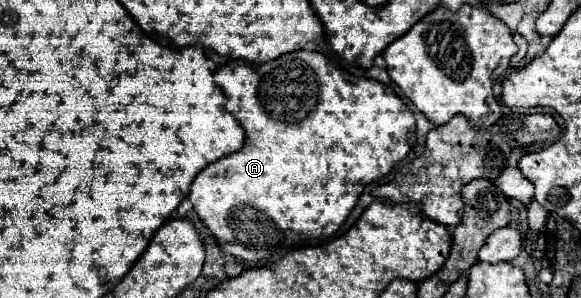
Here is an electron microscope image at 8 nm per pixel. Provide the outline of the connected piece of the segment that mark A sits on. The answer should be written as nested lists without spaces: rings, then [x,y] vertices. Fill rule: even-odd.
[[[301,49],[301,51],[285,53],[279,59],[269,61],[269,63],[243,63],[241,59],[229,61],[229,63],[217,67],[215,83],[221,87],[221,91],[225,95],[225,109],[245,129],[245,145],[241,151],[235,151],[227,157],[221,157],[215,163],[209,163],[203,171],[199,171],[197,179],[193,179],[193,183],[191,183],[189,201],[193,203],[193,209],[197,211],[201,221],[211,229],[211,233],[219,241],[219,247],[227,255],[233,255],[233,257],[243,259],[243,261],[267,261],[267,259],[271,261],[271,259],[281,257],[275,253],[287,249],[285,245],[297,245],[301,241],[323,241],[323,239],[335,235],[335,231],[345,223],[351,209],[355,207],[363,187],[371,181],[385,177],[399,161],[403,161],[407,157],[407,153],[411,151],[413,141],[415,141],[415,117],[391,87],[387,87],[375,79],[353,77],[319,51]]]

